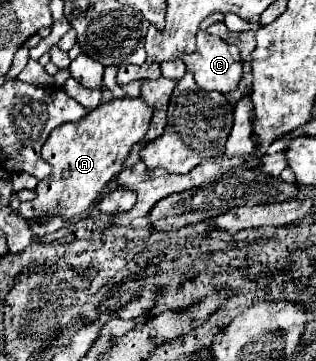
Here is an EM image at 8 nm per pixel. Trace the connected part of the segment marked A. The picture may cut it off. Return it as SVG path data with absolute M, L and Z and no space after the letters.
M125 96L101 102L79 122L67 122L55 128L49 134L41 152L43 160L51 164L53 172L43 178L35 188L35 212L45 210L49 212L49 216L59 214L65 220L71 220L89 210L89 206L99 198L107 182L123 170L123 162L129 156L131 146L147 134L151 116L153 108L145 100Z

